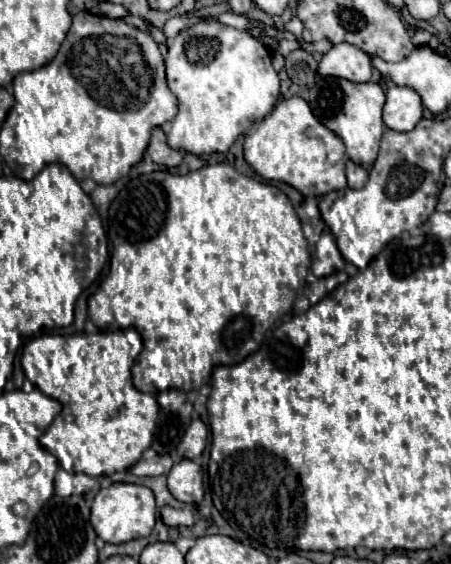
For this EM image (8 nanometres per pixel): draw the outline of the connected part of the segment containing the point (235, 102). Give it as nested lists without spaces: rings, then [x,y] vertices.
[[[214,17],[210,21],[200,21],[196,27],[182,31],[180,35],[168,41],[166,75],[168,75],[168,87],[180,103],[180,111],[170,123],[168,145],[172,149],[178,149],[178,151],[182,149],[194,155],[226,153],[232,147],[232,143],[254,121],[260,121],[268,113],[272,113],[280,93],[280,81],[272,67],[270,49],[258,43],[256,39],[252,39],[248,33],[222,25]]]

